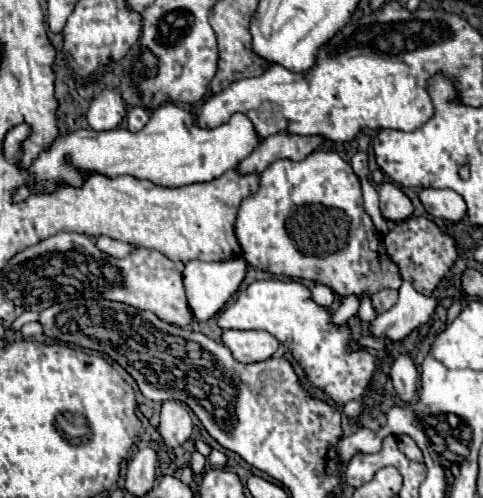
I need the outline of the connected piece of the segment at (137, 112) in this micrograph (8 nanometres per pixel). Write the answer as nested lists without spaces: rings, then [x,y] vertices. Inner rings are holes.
[[[134,107],[130,113],[128,113],[128,129],[130,131],[140,131],[150,119],[150,113],[142,107]]]

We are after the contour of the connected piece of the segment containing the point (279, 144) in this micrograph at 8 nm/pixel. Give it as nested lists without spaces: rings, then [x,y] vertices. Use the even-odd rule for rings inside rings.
[[[278,133],[264,139],[244,161],[236,165],[236,171],[260,175],[272,161],[278,161],[278,159],[302,161],[318,145],[322,145],[322,137],[300,137],[300,135]]]

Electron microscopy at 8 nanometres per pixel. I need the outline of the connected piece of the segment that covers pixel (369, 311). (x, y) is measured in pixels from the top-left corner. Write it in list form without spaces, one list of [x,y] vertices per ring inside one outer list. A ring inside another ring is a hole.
[[[364,297],[362,299],[362,303],[360,303],[360,309],[358,309],[358,317],[362,319],[362,321],[374,321],[376,319],[376,309],[374,309],[374,305],[372,305],[372,299],[370,297]]]

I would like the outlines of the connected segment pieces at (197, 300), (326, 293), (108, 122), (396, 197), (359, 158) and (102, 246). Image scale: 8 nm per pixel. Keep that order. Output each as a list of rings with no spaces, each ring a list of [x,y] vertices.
[[[238,257],[230,261],[218,261],[218,263],[206,263],[206,261],[190,261],[184,269],[184,287],[186,287],[186,297],[188,297],[188,307],[194,315],[194,319],[206,321],[214,317],[224,303],[238,291],[244,275],[246,275],[248,263]]]
[[[316,283],[314,289],[312,289],[312,299],[314,299],[318,305],[322,305],[322,307],[330,307],[332,301],[334,301],[334,293],[332,293],[332,289],[328,289],[328,285]]]
[[[104,89],[90,105],[88,123],[94,131],[108,131],[116,129],[124,119],[124,103],[122,97],[110,89]]]
[[[382,183],[378,193],[380,193],[380,211],[388,221],[398,223],[412,215],[414,211],[412,201],[394,183]]]
[[[356,153],[352,157],[352,169],[360,179],[366,179],[370,175],[370,171],[368,171],[368,155],[366,153]]]
[[[98,237],[98,241],[96,241],[96,247],[102,251],[102,253],[108,253],[110,257],[116,257],[116,259],[124,259],[130,251],[132,251],[132,247],[128,245],[128,243],[122,243],[122,241],[116,241],[116,239],[112,239],[112,237]]]

